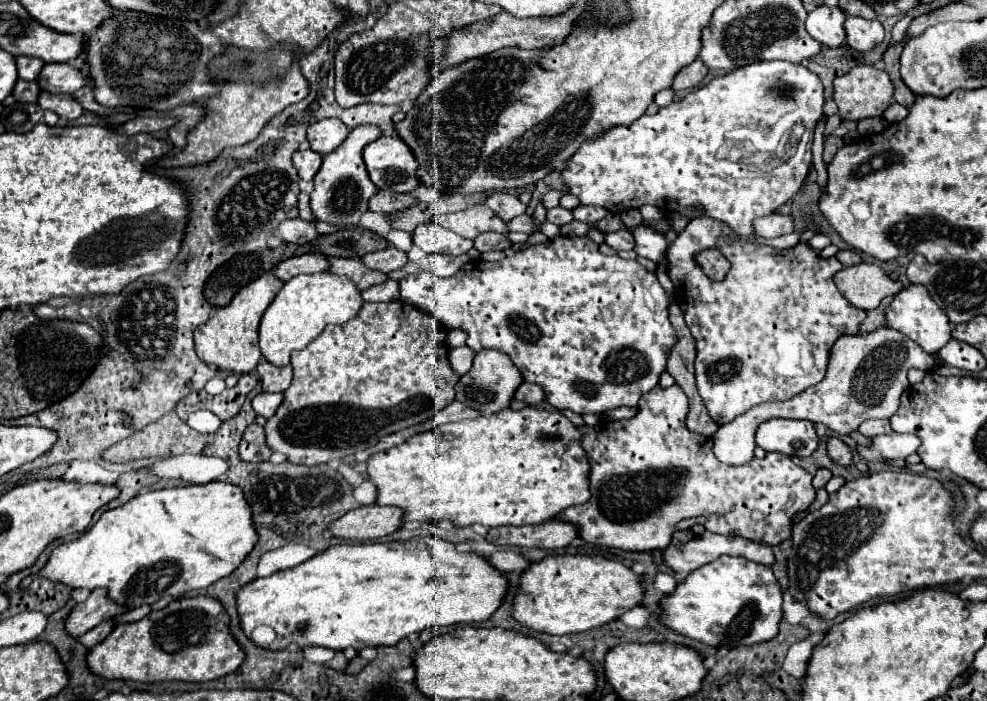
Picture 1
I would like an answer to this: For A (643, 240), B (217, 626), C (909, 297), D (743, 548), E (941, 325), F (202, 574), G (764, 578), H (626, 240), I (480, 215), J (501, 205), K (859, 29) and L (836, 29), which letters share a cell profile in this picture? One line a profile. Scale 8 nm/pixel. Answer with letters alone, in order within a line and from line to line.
A
B
C E
D
F
G
H
I
J
K
L

